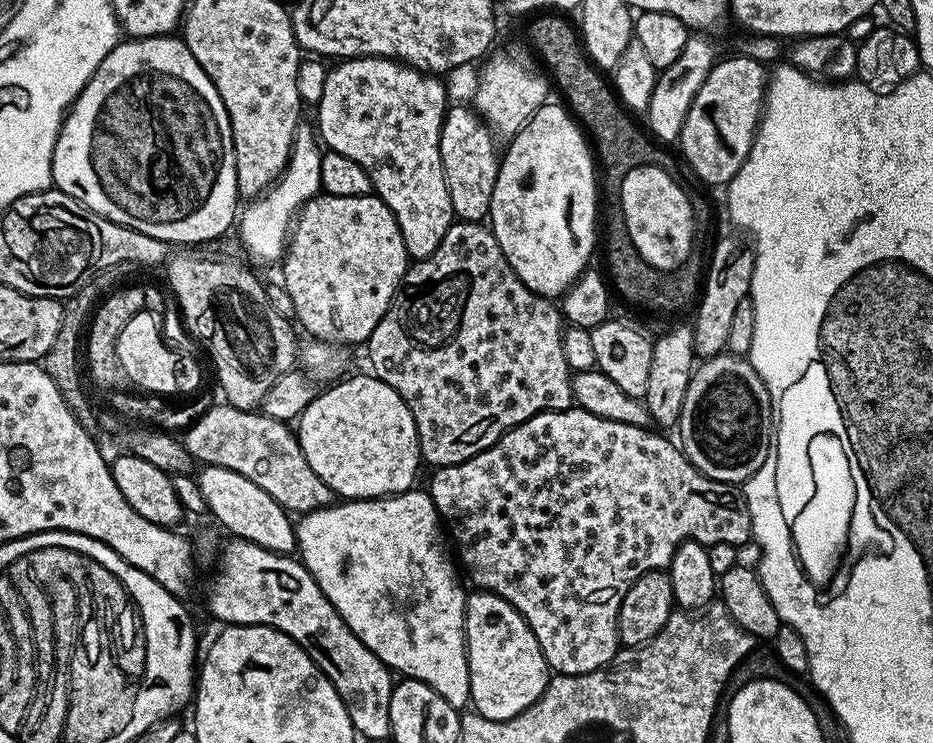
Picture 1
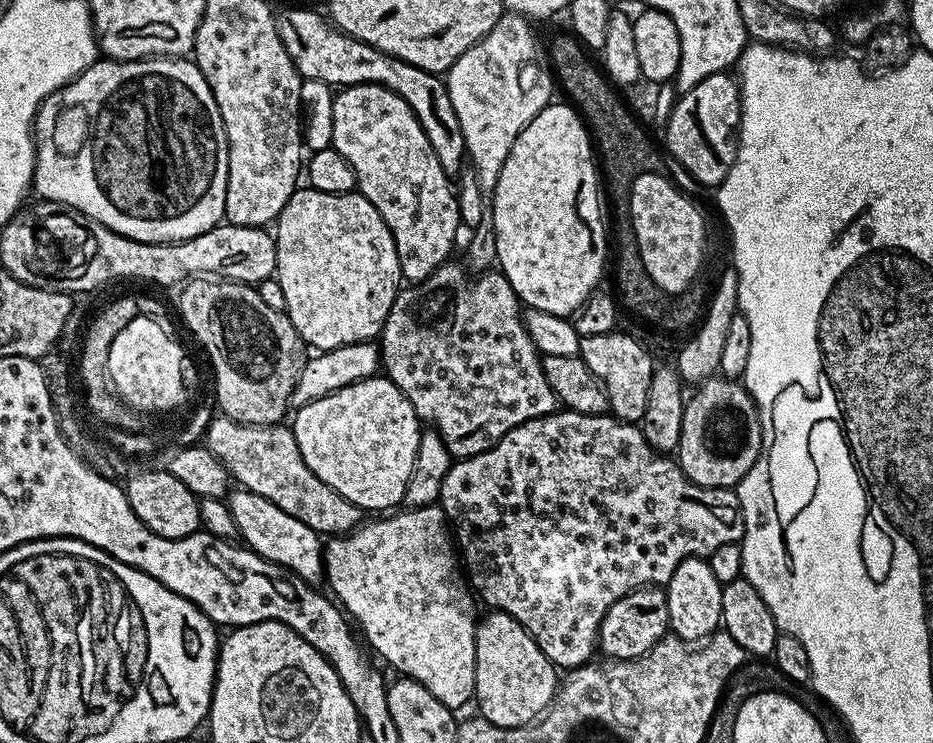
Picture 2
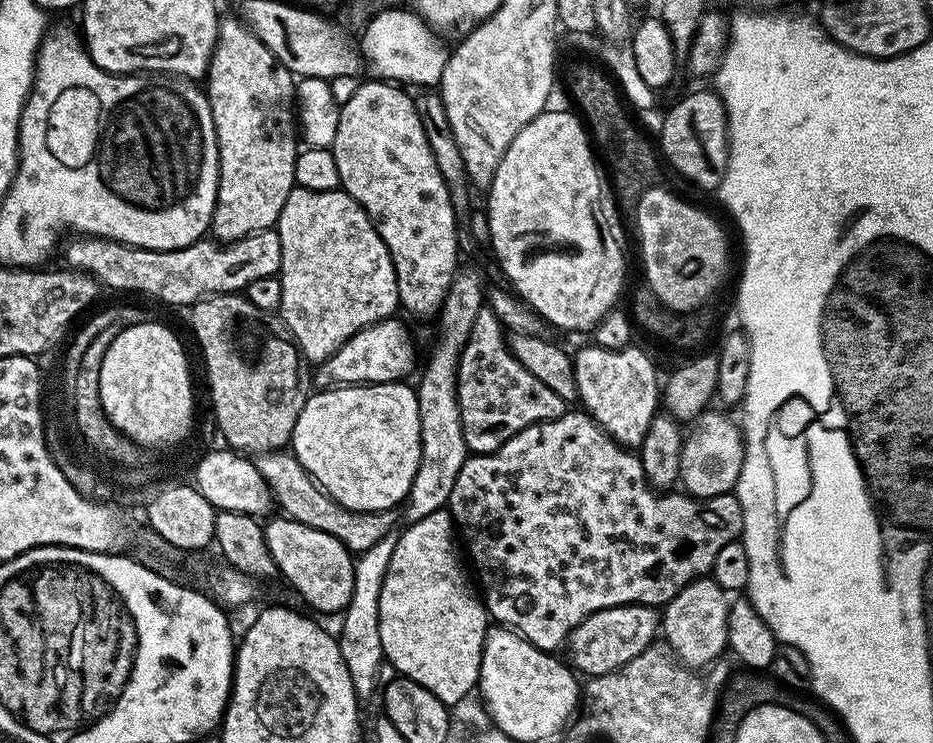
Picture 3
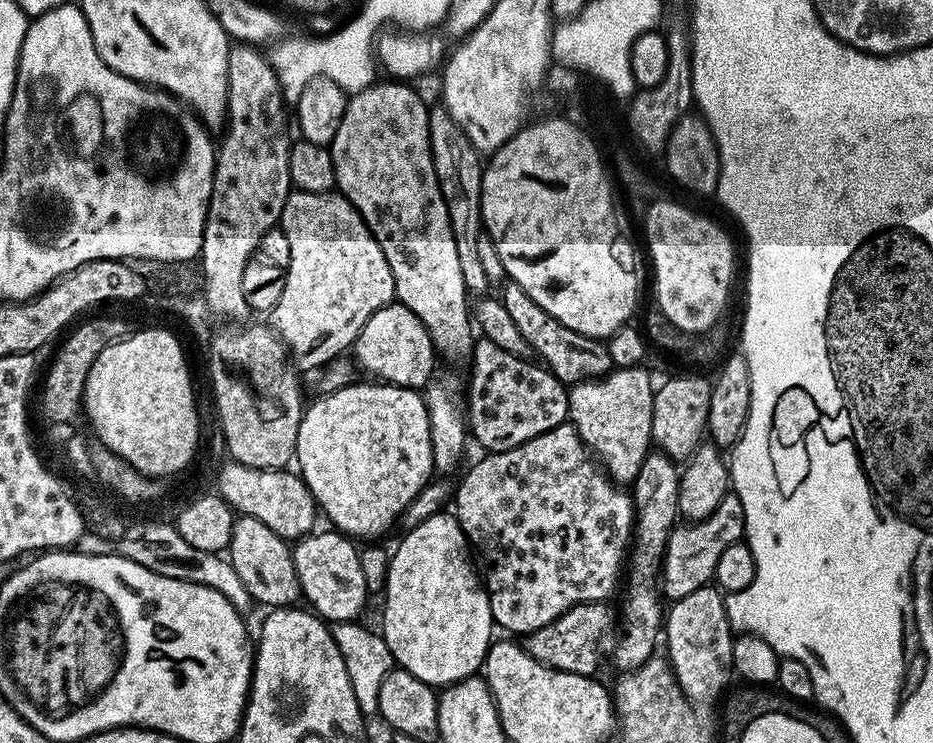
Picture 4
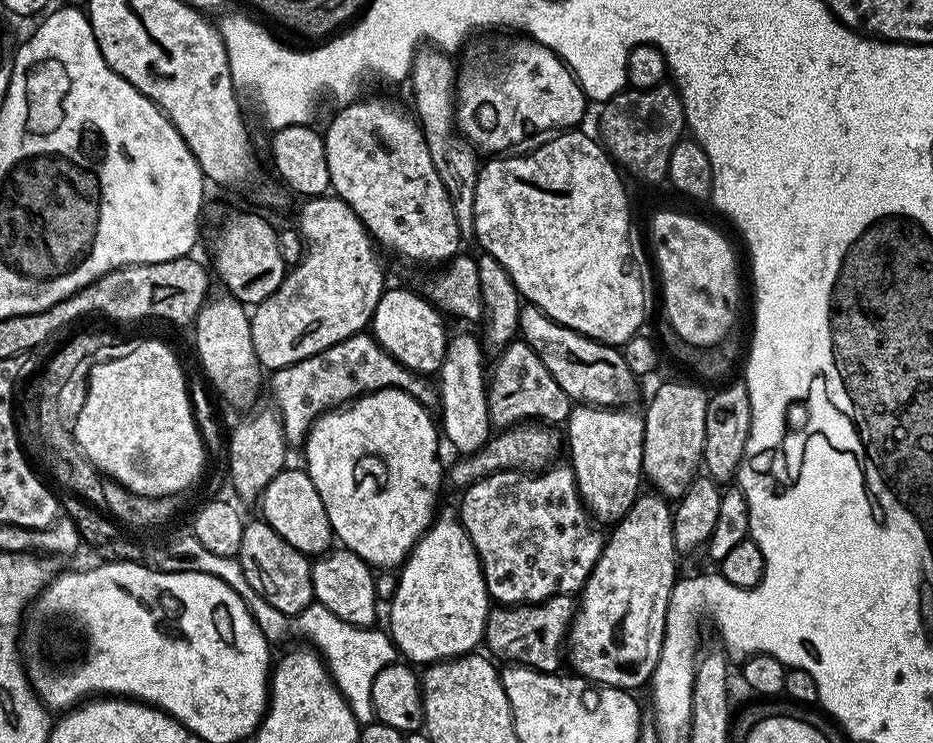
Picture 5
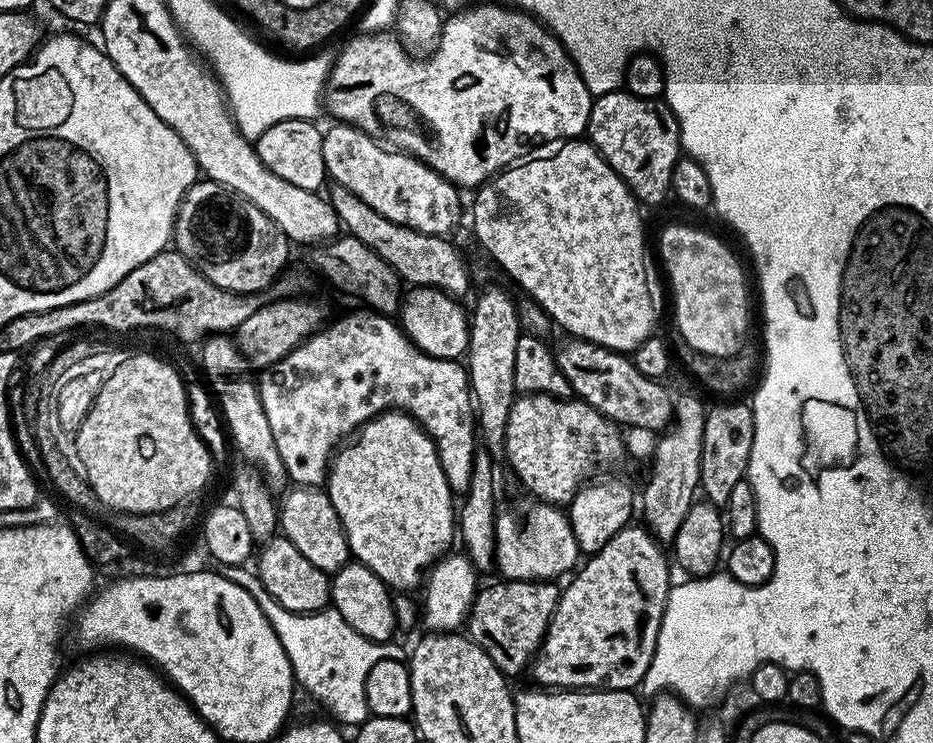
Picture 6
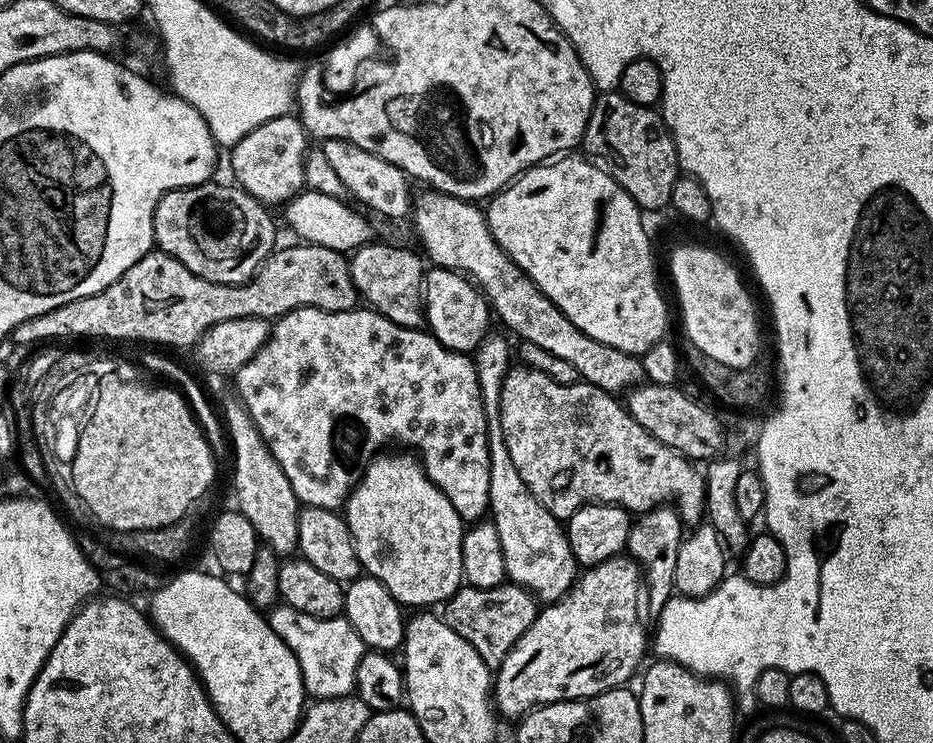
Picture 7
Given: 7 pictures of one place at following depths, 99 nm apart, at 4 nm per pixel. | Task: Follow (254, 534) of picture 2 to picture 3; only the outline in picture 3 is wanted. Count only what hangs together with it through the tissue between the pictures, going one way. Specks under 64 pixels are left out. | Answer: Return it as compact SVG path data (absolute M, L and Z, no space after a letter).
M269 519L263 525L266 546L270 546L277 573L292 583L293 590L310 607L317 608L320 612L343 613L354 594L353 553L342 546L338 538L330 538L330 534L322 534L322 530L314 530L314 526L302 526L302 522L297 520L279 519Z

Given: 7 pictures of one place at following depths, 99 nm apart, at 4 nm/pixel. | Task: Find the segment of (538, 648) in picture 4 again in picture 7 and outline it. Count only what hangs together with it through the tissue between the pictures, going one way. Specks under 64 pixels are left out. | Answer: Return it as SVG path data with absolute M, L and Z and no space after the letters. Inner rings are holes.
M505 582L489 588L470 588L461 586L451 598L443 605L442 618L454 634L466 638L478 654L482 654L482 662L493 670L510 654L514 642L530 630L530 626L536 620L538 601L527 588L521 584ZM444 611L444 612L443 612Z

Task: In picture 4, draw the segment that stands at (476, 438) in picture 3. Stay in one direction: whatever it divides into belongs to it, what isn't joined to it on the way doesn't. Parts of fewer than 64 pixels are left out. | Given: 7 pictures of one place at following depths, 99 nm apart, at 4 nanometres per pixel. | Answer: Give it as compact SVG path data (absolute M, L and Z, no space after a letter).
M480 338L475 341L470 357L472 381L466 384L466 423L471 439L476 439L485 453L495 454L522 446L530 442L530 438L538 438L538 434L546 434L568 420L568 388L565 383L548 368L530 361L522 356L506 354L502 346L494 346L494 342L489 340Z

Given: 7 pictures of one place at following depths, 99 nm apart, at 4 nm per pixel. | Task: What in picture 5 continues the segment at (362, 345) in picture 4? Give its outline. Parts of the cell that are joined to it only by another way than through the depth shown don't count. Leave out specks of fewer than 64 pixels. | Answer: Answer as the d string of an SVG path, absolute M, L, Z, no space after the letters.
M389 287L380 295L378 306L372 315L370 325L371 335L375 336L400 363L405 364L408 369L417 374L439 373L444 361L444 351L448 349L450 339L449 333L444 333L444 320L441 309L432 303L431 299L419 296L416 292L411 292L408 288Z

